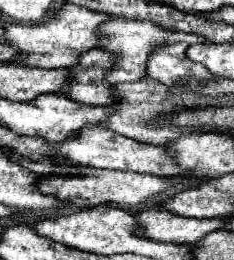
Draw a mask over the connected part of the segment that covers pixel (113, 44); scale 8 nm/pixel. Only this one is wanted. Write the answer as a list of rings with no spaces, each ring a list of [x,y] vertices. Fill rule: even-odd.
[[[111,18],[109,22],[105,22],[103,26],[103,34],[107,36],[103,40],[103,44],[99,48],[103,50],[109,50],[111,54],[115,54],[119,58],[117,66],[109,72],[109,80],[113,84],[119,84],[119,82],[137,82],[137,80],[143,80],[147,78],[147,58],[149,58],[149,50],[157,48],[157,44],[177,44],[177,42],[189,42],[189,44],[197,44],[197,42],[209,42],[209,40],[203,40],[201,36],[197,34],[185,34],[185,32],[177,32],[177,30],[167,30],[159,24],[153,24],[153,22],[147,22],[147,20],[121,20],[121,18]]]

